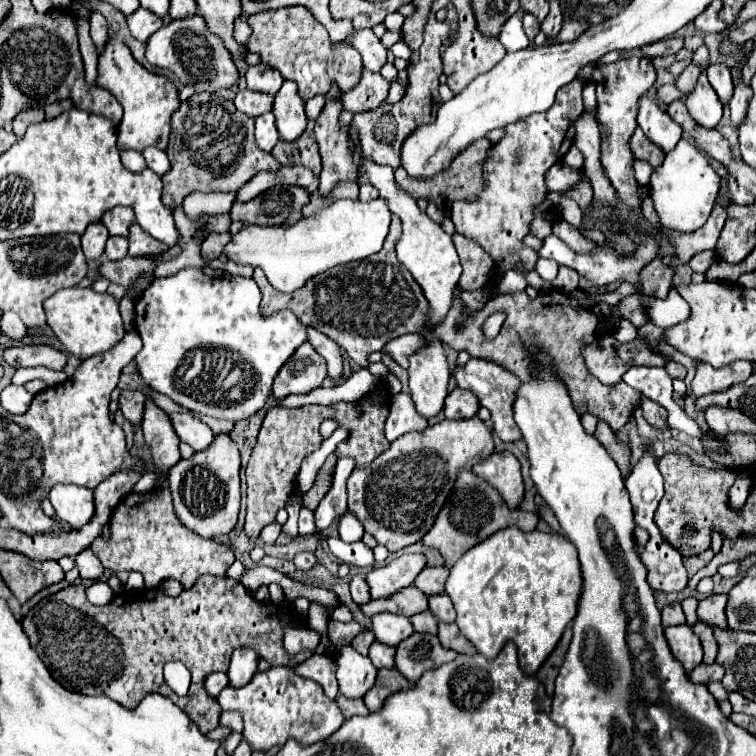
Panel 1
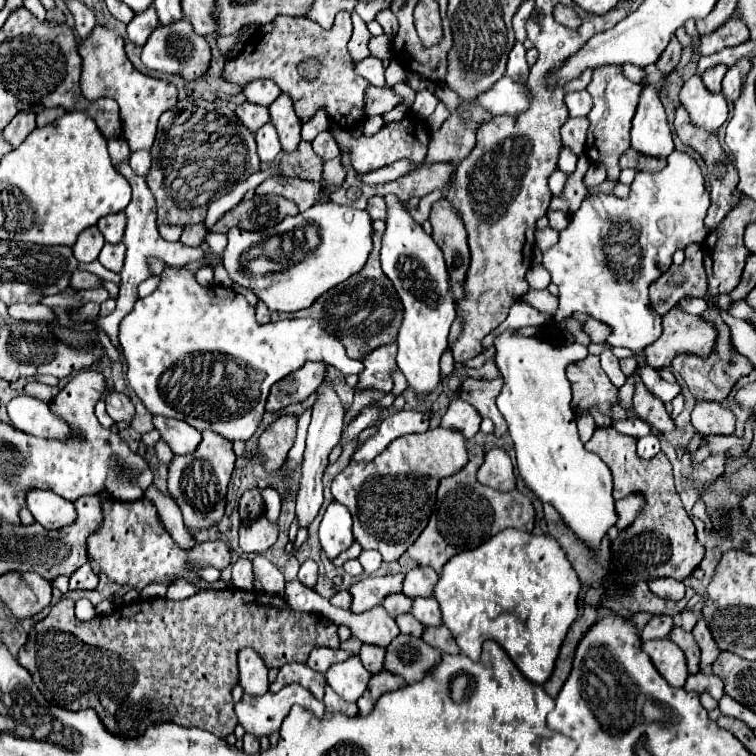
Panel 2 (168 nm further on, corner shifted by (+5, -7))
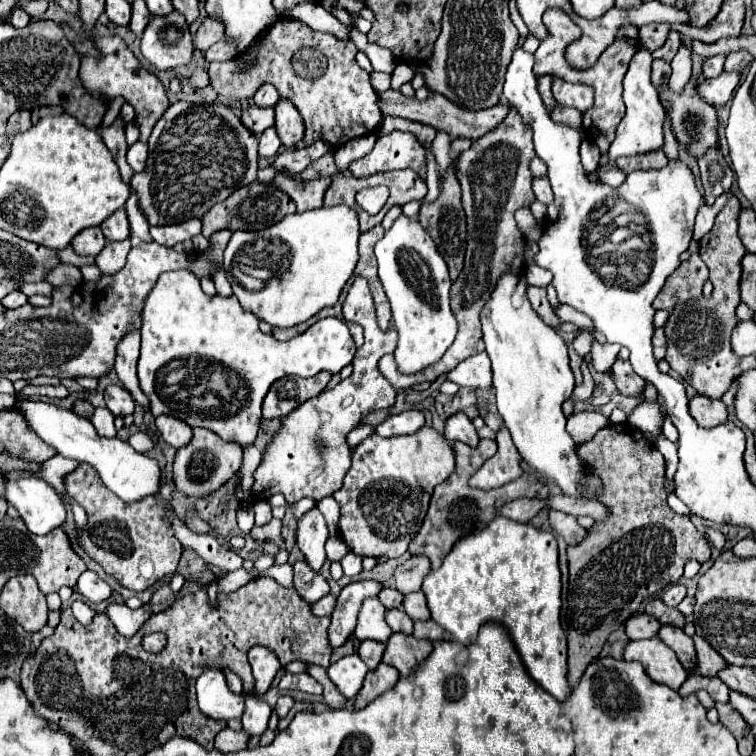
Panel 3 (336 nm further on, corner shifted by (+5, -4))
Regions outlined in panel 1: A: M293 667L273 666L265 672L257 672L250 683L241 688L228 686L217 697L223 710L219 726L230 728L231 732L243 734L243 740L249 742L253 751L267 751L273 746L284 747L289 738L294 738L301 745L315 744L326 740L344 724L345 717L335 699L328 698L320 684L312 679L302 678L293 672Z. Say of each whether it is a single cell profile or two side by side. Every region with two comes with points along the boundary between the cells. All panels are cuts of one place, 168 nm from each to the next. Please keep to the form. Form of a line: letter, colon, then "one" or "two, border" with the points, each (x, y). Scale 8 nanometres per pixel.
A: two, border (223, 711), (235, 709), (239, 713), (243, 722), (241, 732)

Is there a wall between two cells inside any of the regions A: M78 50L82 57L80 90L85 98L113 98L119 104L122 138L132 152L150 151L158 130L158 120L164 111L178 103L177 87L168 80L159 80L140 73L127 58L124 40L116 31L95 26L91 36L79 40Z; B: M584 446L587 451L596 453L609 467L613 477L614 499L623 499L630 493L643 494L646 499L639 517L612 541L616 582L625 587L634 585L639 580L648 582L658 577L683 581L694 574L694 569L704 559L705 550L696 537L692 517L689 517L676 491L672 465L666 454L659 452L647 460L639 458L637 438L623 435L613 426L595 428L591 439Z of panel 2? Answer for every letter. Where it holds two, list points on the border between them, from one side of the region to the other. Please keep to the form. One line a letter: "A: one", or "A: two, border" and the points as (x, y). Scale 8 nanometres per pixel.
A: one
B: one

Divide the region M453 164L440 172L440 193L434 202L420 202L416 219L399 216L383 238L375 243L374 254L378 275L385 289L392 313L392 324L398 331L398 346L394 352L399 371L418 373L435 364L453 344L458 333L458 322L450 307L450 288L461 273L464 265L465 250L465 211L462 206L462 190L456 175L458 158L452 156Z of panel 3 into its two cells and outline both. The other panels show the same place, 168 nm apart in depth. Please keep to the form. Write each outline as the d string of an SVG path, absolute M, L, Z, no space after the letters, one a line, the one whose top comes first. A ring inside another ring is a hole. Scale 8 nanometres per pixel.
M452 156L453 164L447 168L447 170L440 172L440 193L434 202L420 202L420 209L418 212L419 225L423 227L423 230L431 236L433 242L435 242L436 249L439 254L443 256L448 266L448 273L452 281L455 281L461 273L461 269L464 265L465 250L465 211L462 206L462 190L456 175L458 169L458 158Z
M403 215L375 243L374 254L379 278L390 302L392 324L398 331L396 364L403 373L418 373L437 363L458 333L458 322L450 307L452 278L447 263L418 219Z

